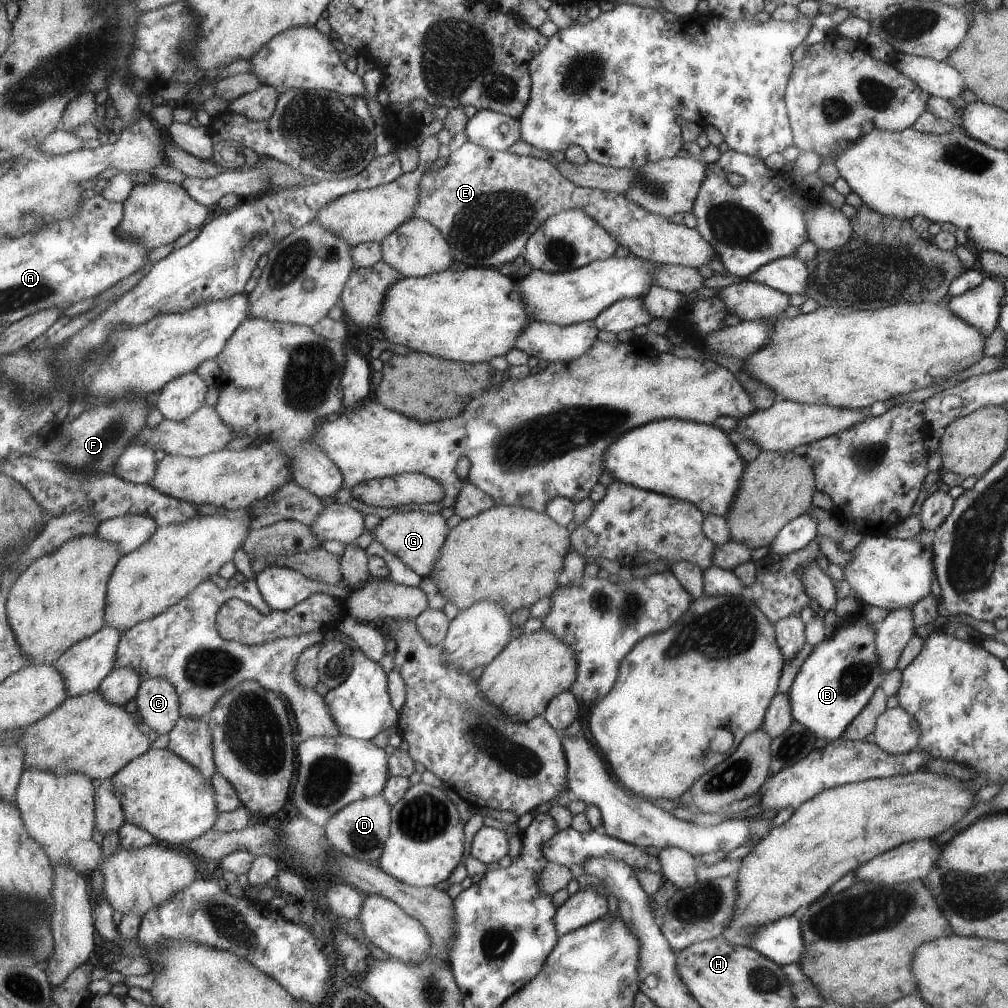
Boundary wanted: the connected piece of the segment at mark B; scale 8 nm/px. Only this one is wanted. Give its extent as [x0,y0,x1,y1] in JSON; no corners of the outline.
[787,612,881,743]

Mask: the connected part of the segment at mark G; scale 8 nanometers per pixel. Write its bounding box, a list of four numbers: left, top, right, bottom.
[371,511,450,577]

